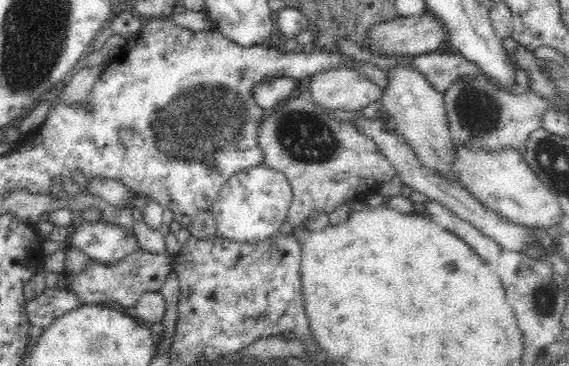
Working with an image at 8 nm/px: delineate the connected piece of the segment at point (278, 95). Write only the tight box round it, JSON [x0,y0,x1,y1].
[252,77,299,109]

